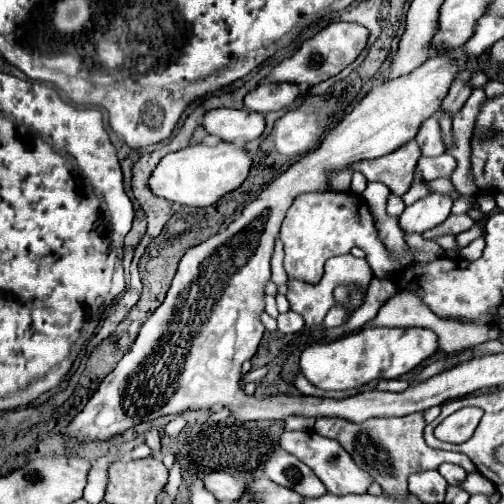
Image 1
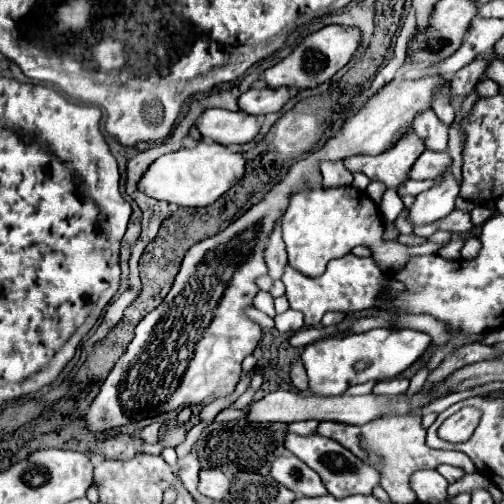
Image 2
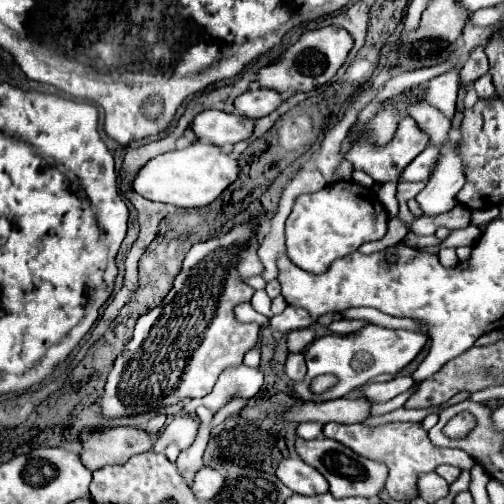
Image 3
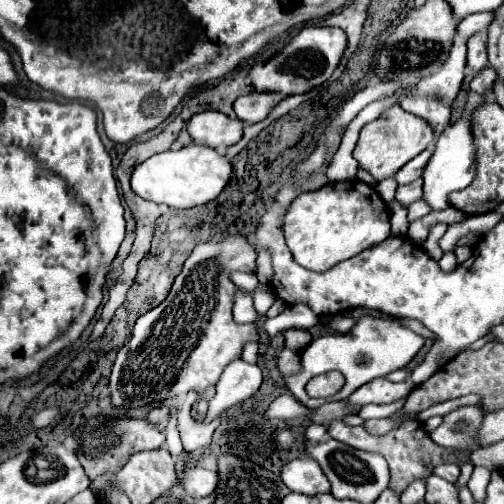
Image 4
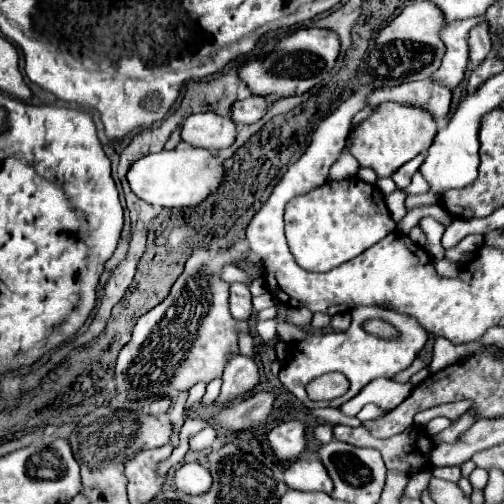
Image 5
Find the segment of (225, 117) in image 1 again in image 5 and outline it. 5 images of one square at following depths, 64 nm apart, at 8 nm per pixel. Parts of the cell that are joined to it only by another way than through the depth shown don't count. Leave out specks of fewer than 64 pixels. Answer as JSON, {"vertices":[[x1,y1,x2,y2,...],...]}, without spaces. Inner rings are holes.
{"vertices":[[212,112,192,114,182,124,182,140,196,148,208,148,210,152,218,152,234,144,236,124,234,120]]}

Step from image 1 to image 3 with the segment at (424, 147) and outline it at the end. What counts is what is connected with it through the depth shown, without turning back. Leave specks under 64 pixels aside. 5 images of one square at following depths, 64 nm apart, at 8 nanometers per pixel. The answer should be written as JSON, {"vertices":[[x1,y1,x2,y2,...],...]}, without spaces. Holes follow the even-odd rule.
{"vertices":[[418,102,410,106,410,116,416,120,418,128,430,136,430,144,436,148,442,148,448,142,450,132,450,120,440,114,436,108,432,108,428,102]]}

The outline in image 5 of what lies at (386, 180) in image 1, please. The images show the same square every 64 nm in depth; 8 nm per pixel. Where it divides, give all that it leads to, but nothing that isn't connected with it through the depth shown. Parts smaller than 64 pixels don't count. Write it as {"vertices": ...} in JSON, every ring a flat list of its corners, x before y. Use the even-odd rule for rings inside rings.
{"vertices":[[382,102,376,112,354,130,350,138,350,152,360,166,372,168,378,178,392,176,402,164,430,148,436,130,436,122,428,112,398,102]]}

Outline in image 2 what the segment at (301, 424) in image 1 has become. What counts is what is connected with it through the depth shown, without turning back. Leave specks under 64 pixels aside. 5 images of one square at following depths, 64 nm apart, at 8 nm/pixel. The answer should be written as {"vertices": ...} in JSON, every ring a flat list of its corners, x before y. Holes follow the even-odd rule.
{"vertices":[[304,420,304,422,288,424,288,430,296,432,296,434,302,434,302,436,310,436,312,432,316,432,316,426,318,426,316,420]]}

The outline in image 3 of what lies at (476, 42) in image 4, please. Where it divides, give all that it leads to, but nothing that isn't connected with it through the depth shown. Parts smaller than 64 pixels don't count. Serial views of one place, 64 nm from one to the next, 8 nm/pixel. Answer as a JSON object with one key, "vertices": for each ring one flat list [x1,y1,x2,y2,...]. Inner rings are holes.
{"vertices":[[474,48,470,58,466,60,466,64,460,68,460,84,462,86,470,86,474,84,480,76,484,76,488,72,488,58,484,48]]}

